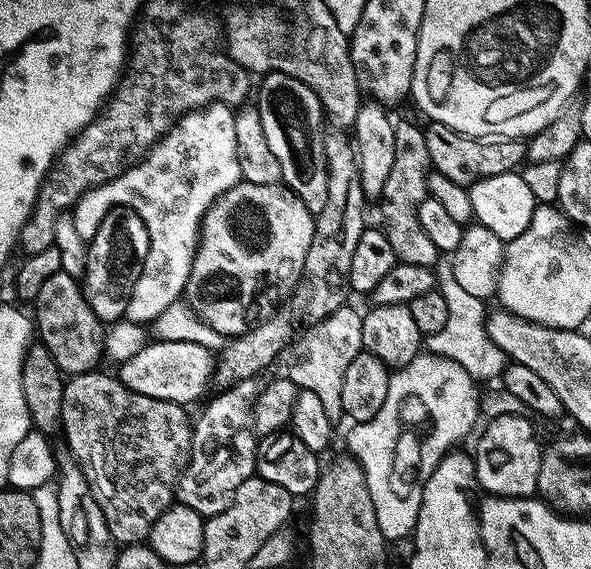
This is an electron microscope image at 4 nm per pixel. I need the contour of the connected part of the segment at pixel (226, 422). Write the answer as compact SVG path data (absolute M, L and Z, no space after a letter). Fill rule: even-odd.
M262 376L250 377L236 385L216 392L215 398L203 409L203 414L193 421L191 430L191 458L179 476L178 504L193 507L203 518L212 517L233 499L237 487L245 479L256 476L255 451L257 434L251 428L251 407L265 384Z

